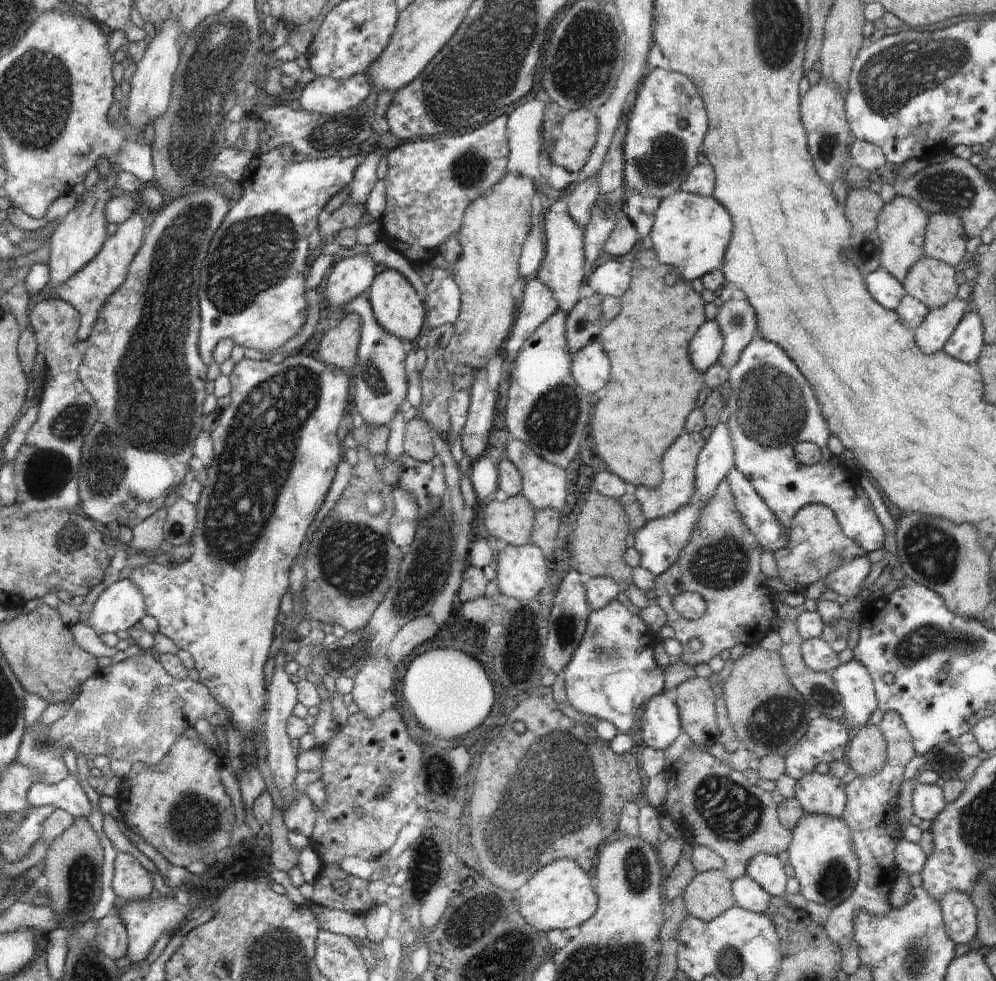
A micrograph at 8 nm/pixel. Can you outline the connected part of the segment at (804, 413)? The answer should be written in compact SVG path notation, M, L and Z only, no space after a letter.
M764 337L751 340L740 353L736 364L729 369L730 397L727 406L730 417L725 422L733 440L735 467L742 472L764 500L773 515L780 521L785 534L791 533L791 520L802 507L823 504L832 509L839 520L843 533L856 541L867 553L884 548L884 529L878 520L867 492L860 483L860 471L852 471L828 448L828 426L822 418L822 411L812 386L796 368L796 364L776 348L774 342Z

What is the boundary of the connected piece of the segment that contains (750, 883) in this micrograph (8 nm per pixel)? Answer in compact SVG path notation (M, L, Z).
M747 874L731 881L736 906L755 912L765 913L771 903L771 896Z

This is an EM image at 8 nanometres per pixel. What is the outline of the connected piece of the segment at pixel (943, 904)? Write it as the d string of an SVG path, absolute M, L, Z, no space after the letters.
M949 890L939 900L947 935L955 944L972 944L977 936L977 908L970 897L959 890Z

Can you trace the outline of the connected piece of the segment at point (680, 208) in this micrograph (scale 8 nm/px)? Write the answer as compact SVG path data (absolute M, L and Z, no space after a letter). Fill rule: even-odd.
M678 190L659 202L649 235L656 258L662 264L677 268L686 280L692 281L707 272L721 270L732 229L731 216L713 196Z

